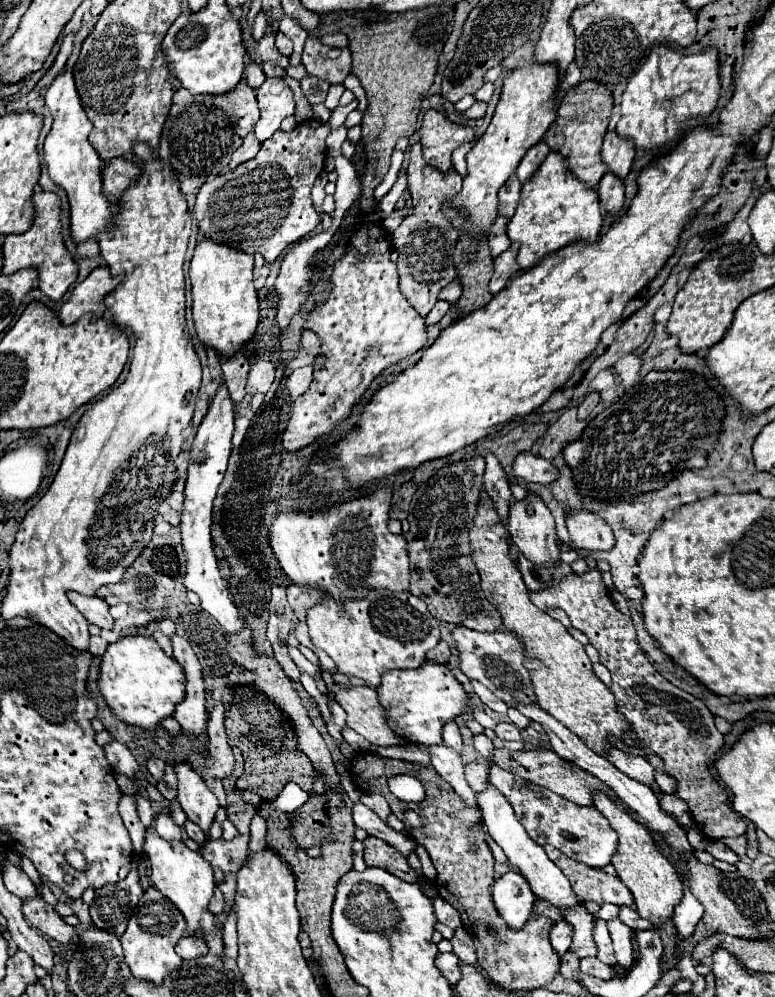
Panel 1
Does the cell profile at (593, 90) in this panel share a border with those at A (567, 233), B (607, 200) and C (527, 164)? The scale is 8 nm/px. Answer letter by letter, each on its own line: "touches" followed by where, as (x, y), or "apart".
A: touches (569, 170)
B: touches (600, 180)
C: touches (547, 144)

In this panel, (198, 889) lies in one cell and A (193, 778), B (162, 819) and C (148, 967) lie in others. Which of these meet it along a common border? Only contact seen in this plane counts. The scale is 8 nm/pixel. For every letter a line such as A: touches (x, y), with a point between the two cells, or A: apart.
A: apart
B: touches (165, 838)
C: touches (174, 906)

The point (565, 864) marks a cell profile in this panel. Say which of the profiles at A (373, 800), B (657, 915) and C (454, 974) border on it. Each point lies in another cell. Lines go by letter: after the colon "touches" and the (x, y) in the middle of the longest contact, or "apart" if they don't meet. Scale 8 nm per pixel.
A: apart
B: touches (628, 889)
C: apart

